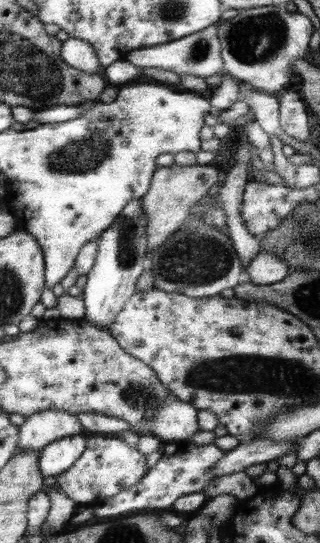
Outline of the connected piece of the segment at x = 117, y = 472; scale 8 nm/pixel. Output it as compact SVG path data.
M100 434L86 439L86 449L80 459L62 474L57 475L58 480L50 487L64 493L80 507L93 508L96 504L104 503L105 498L112 497L138 483L147 471L144 454L130 447L122 438Z

